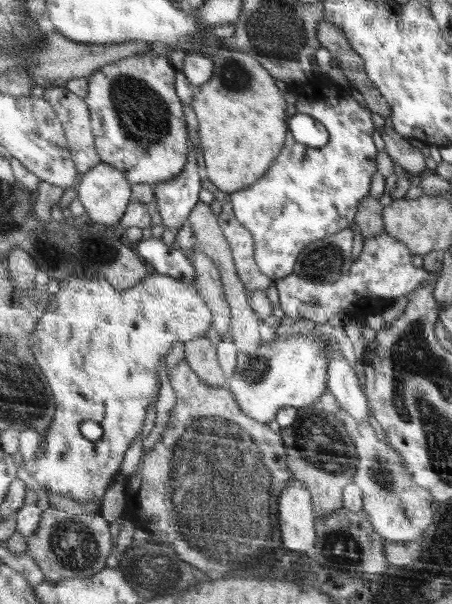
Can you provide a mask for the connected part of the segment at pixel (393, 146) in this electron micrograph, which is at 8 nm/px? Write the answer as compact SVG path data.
M384 125L380 128L380 134L385 142L385 151L396 163L401 165L407 173L421 174L428 172L426 167L426 151L423 146L405 139L392 127Z

